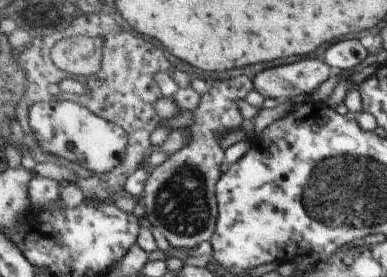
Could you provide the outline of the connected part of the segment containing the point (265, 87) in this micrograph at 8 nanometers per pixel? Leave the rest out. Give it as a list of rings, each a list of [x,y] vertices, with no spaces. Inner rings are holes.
[[[299,60],[289,66],[259,72],[255,78],[255,90],[264,98],[276,101],[285,98],[295,100],[295,96],[301,94],[308,98],[311,92],[315,92],[323,82],[331,78],[333,72],[333,68],[324,60]]]

